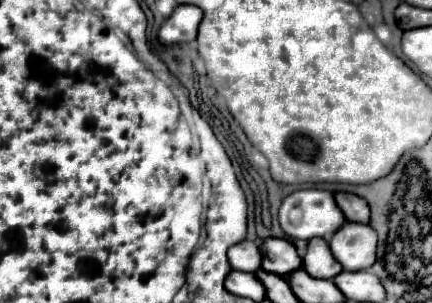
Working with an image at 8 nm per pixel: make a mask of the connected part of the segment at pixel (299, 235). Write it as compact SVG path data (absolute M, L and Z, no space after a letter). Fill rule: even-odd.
M301 189L287 195L279 207L279 225L291 239L313 239L327 233L335 233L345 223L341 209L337 207L333 195L325 189Z

